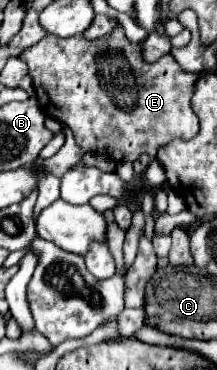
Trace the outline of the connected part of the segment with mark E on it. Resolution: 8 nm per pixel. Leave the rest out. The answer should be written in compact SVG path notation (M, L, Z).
M117 25L109 35L93 41L83 35L67 39L45 35L45 39L25 49L21 53L21 59L29 65L29 75L33 79L41 111L45 111L47 117L57 119L61 125L69 127L83 151L105 149L117 163L133 163L141 153L155 157L157 149L171 139L193 139L199 131L199 119L191 109L191 97L199 75L183 71L173 55L163 55L159 61L147 63L141 53L141 43L131 43L121 25Z

